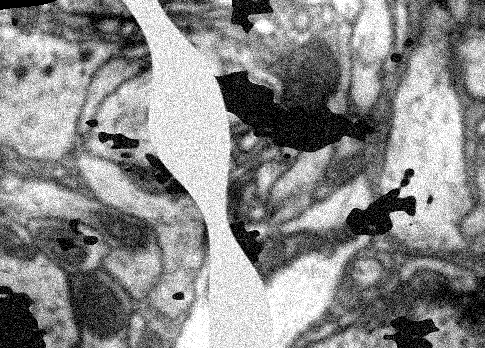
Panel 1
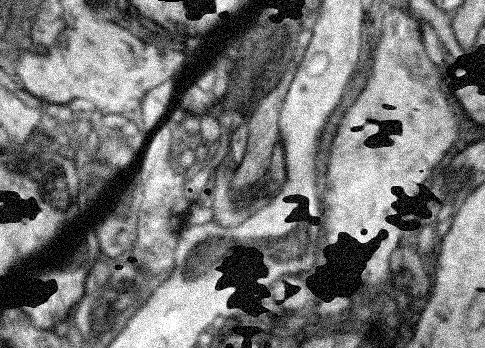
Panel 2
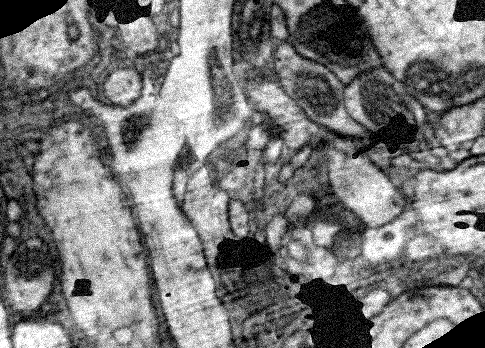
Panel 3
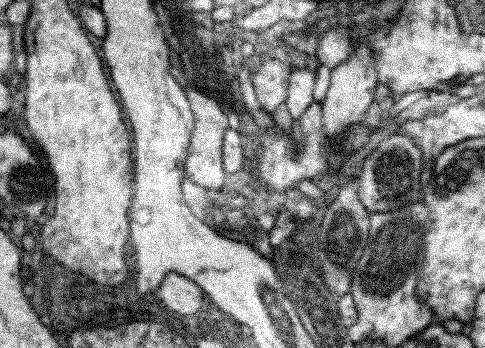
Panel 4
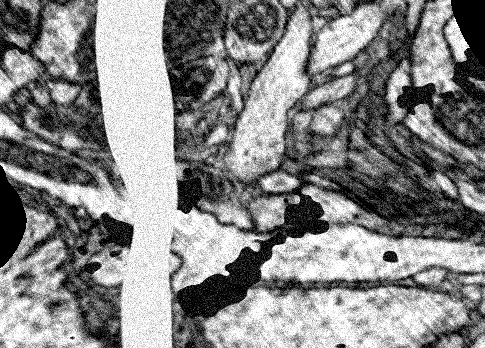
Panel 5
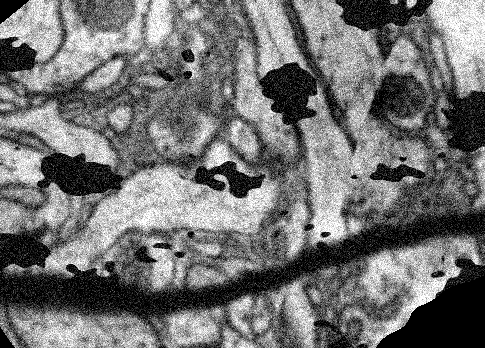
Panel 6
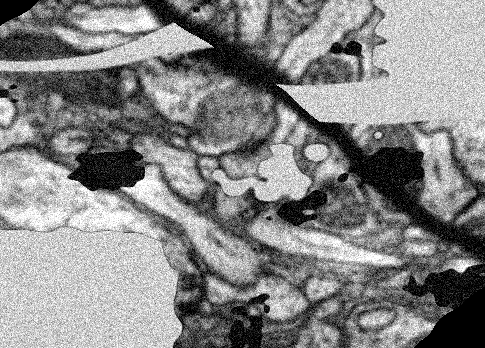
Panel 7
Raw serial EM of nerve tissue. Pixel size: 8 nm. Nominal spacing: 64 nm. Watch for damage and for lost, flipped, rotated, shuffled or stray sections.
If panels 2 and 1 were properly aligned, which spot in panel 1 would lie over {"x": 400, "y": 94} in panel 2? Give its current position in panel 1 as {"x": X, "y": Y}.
{"x": 422, "y": 72}

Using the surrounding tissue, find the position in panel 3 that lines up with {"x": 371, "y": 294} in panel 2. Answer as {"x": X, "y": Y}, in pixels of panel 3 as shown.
{"x": 42, "y": 116}

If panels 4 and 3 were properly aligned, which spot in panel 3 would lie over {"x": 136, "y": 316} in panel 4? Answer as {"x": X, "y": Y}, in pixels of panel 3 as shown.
{"x": 73, "y": 87}

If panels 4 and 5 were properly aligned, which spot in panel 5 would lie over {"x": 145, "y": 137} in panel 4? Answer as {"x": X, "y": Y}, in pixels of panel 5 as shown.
{"x": 304, "y": 273}

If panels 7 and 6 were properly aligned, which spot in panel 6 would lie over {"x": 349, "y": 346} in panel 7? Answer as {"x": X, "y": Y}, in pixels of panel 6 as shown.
{"x": 382, "y": 311}

